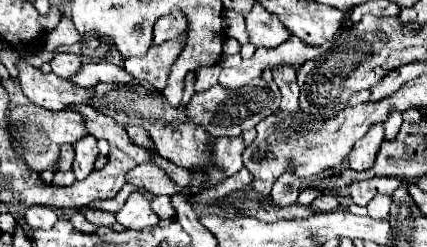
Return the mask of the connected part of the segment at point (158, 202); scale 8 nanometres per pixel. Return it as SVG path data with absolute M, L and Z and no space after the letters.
M156 196L152 200L152 210L158 214L160 220L172 220L176 210L172 210L172 202L168 196Z

